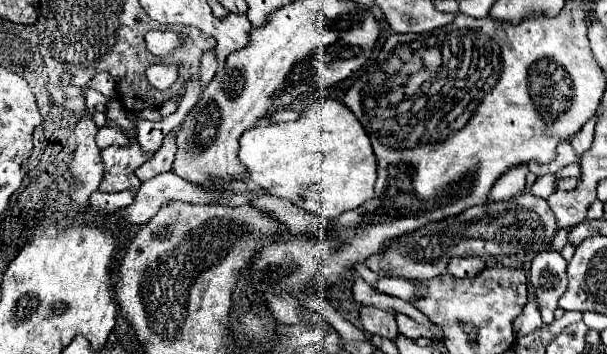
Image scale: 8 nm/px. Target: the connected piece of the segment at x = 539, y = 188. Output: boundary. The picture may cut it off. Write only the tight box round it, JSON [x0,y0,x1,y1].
[529,175,555,199]

